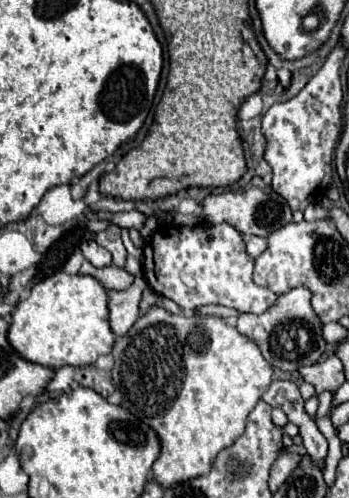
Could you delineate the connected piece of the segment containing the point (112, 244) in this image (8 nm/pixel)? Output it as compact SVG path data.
M108 226L106 230L98 232L96 242L98 242L100 246L104 246L104 248L112 254L114 266L118 266L118 268L124 268L124 266L126 266L126 248L124 248L124 244L122 244L120 228L118 228L118 226Z

